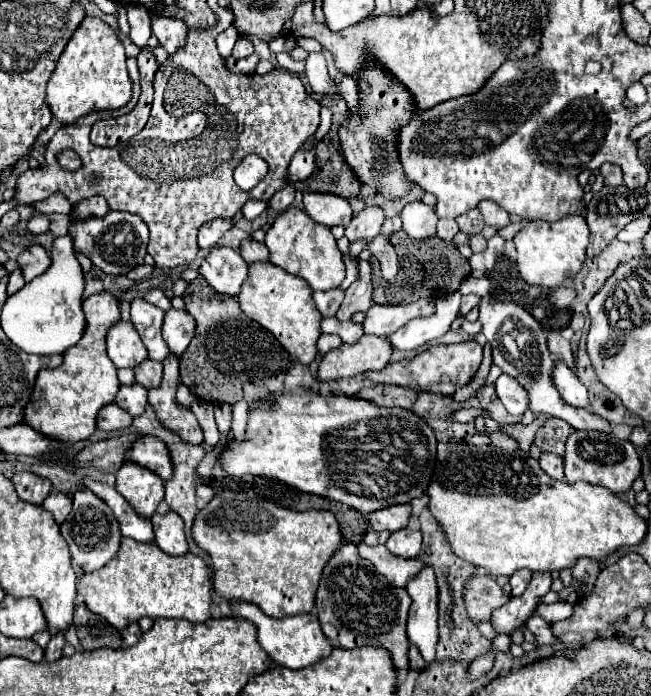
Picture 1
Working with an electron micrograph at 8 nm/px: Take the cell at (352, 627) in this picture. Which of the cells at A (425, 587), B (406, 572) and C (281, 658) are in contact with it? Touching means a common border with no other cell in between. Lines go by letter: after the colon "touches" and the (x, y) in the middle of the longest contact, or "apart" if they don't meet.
A: touches (407, 615)
B: touches (376, 569)
C: touches (322, 628)

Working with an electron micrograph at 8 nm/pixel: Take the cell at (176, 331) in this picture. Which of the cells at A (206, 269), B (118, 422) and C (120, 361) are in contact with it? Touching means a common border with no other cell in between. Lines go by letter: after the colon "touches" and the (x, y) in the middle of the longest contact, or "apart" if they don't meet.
A: apart
B: apart
C: apart

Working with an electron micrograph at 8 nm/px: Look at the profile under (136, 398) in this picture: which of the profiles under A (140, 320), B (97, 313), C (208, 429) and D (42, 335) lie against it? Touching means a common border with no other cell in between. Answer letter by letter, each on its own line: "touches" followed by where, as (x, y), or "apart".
A: apart
B: touches (116, 393)
C: apart
D: apart

